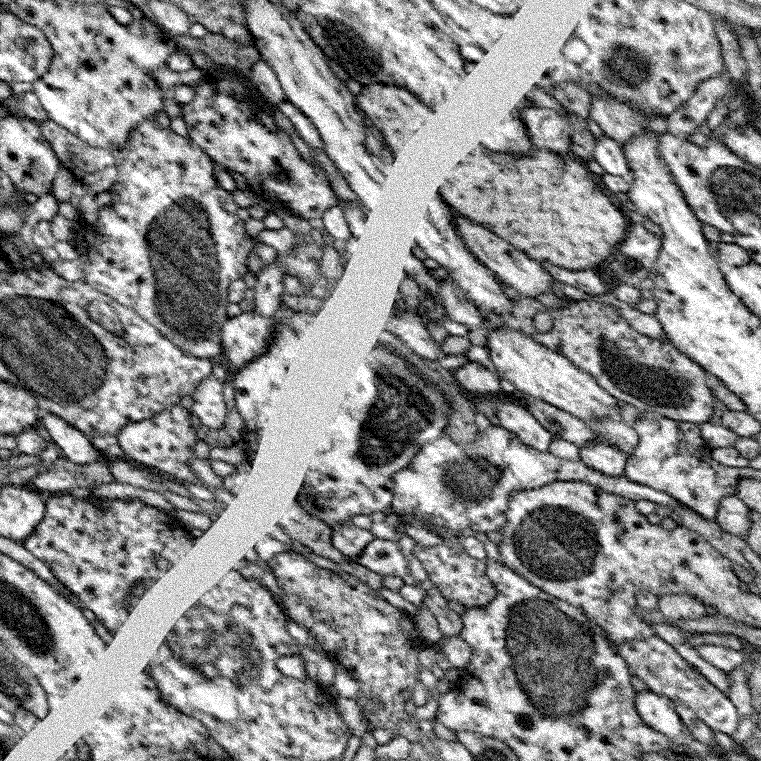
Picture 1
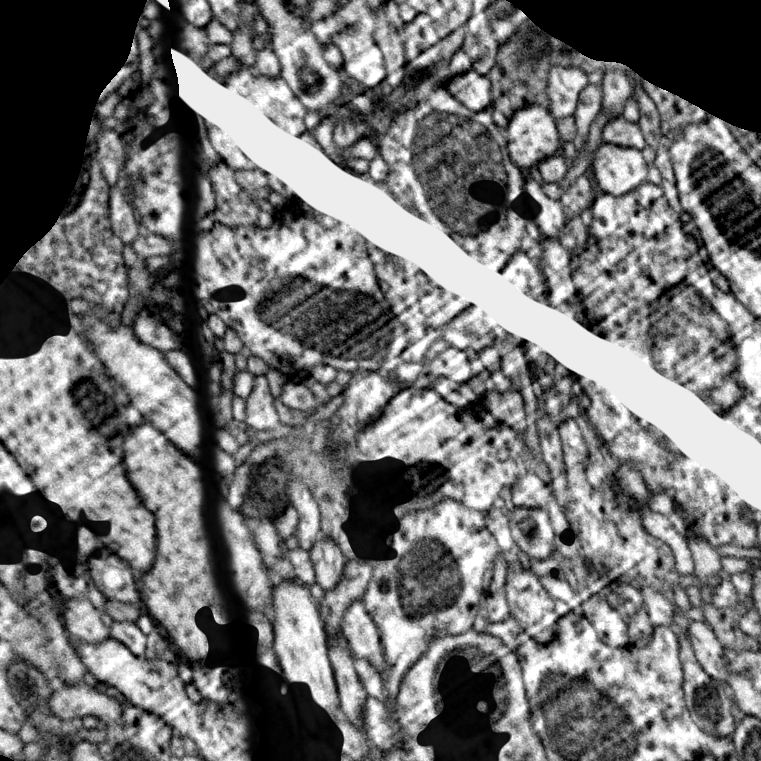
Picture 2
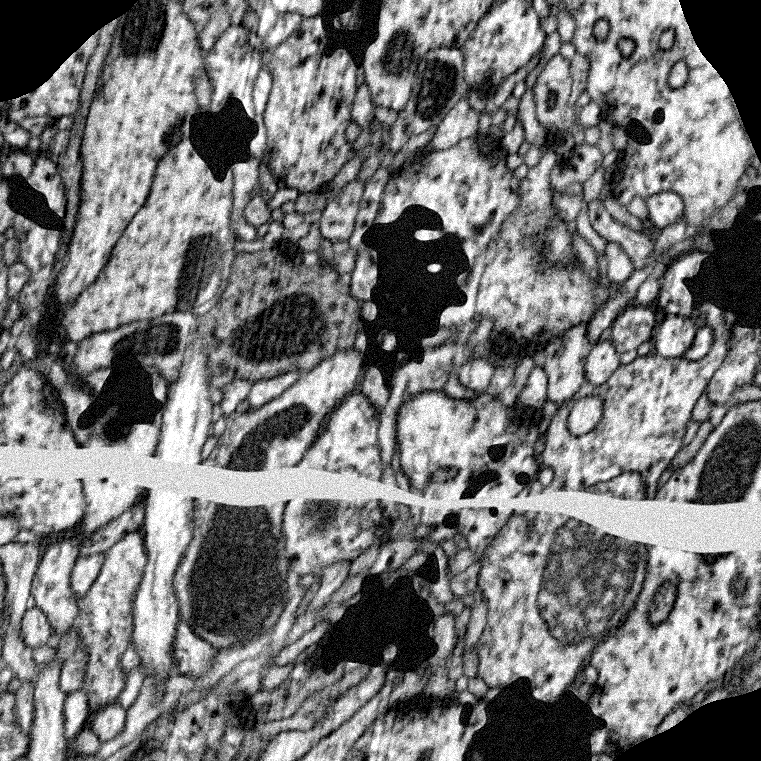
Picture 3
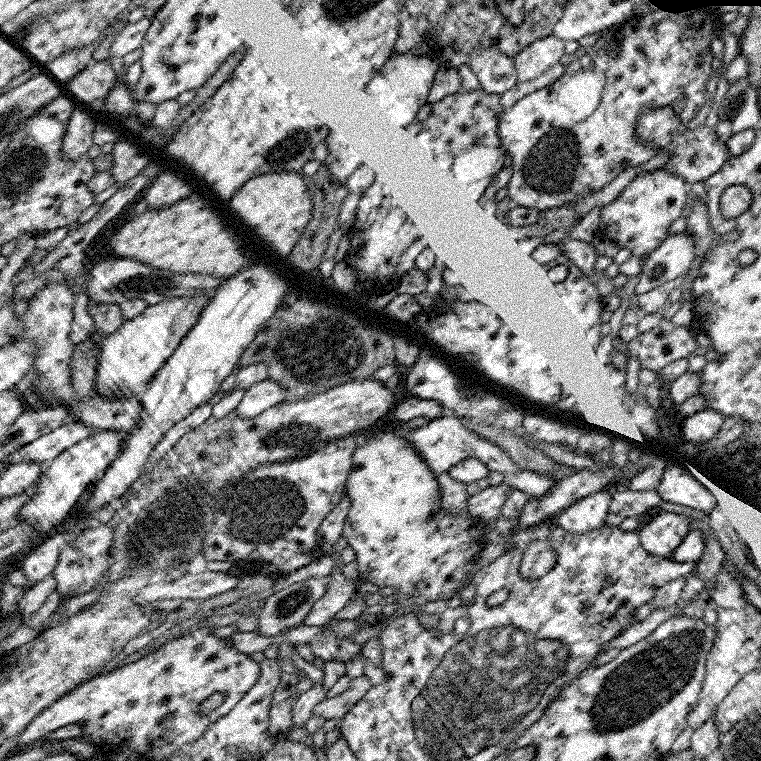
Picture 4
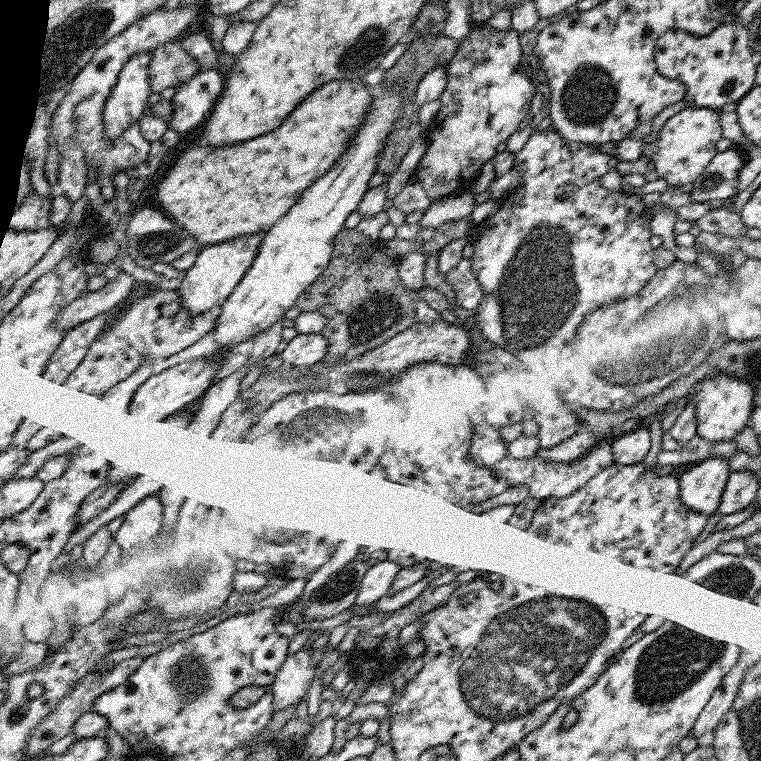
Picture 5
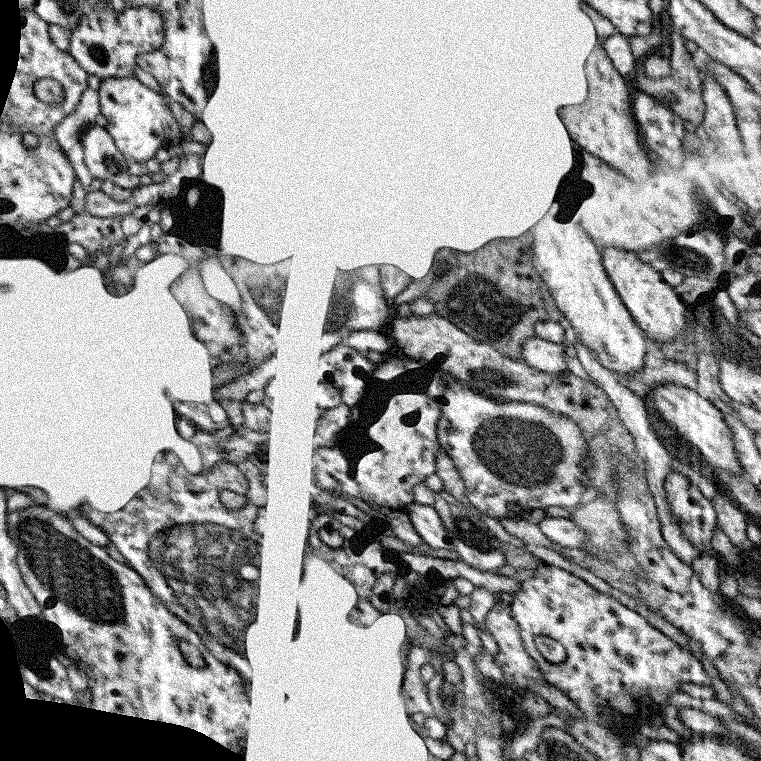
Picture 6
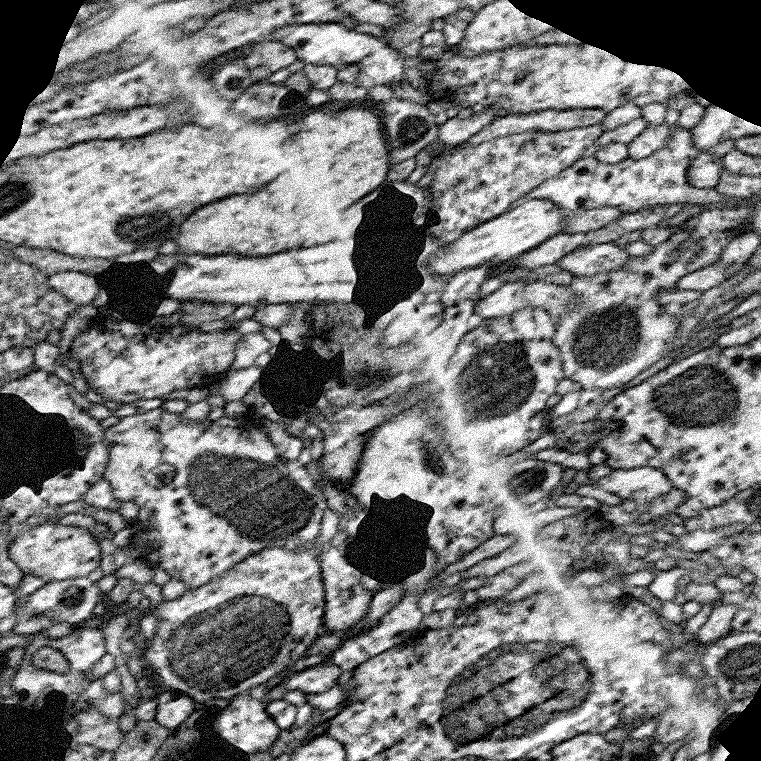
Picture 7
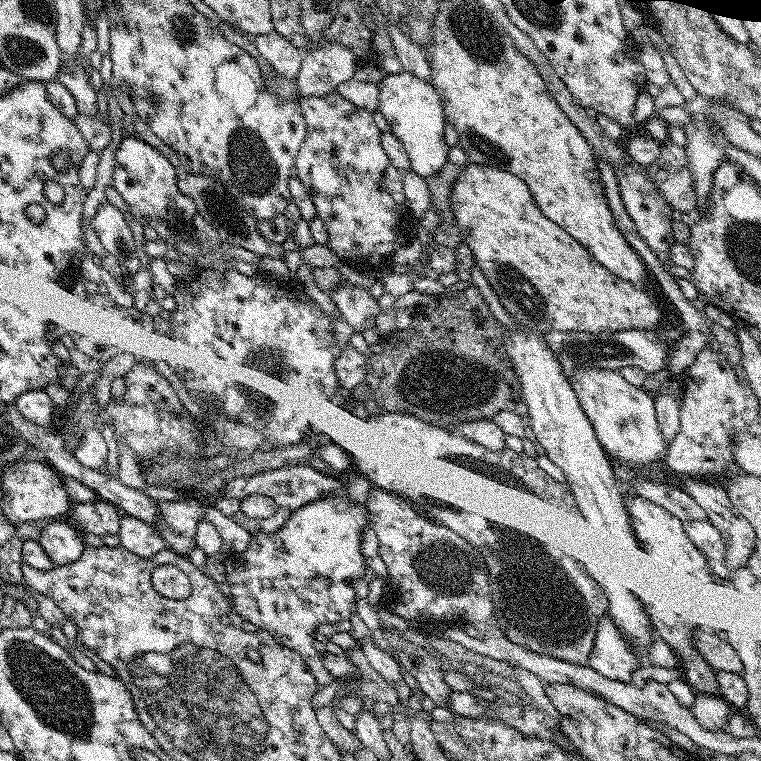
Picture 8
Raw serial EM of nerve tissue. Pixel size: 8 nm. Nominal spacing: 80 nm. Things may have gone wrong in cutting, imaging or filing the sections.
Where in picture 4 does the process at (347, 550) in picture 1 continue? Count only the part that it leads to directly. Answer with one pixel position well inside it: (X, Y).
(341, 591)

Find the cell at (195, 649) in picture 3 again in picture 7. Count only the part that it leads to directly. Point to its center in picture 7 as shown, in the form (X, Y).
(595, 259)

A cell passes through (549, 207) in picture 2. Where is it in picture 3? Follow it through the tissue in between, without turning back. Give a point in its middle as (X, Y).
(603, 360)

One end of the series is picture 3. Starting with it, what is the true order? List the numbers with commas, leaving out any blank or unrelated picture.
3, 8, 4, 6, 5, 7, 2, 1

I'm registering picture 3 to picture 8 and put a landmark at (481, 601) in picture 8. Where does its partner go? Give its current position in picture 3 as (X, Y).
(294, 562)

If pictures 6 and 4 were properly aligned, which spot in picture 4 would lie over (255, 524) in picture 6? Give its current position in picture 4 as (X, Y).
(470, 620)

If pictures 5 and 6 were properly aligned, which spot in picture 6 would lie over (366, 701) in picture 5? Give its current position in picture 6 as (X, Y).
(428, 647)

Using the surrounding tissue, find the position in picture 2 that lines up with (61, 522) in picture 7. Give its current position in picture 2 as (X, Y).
(219, 159)

